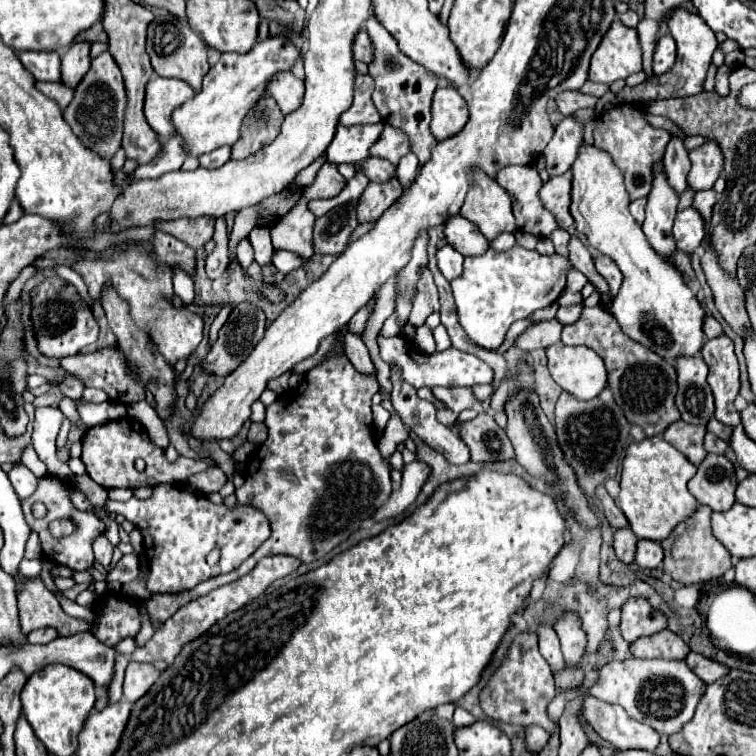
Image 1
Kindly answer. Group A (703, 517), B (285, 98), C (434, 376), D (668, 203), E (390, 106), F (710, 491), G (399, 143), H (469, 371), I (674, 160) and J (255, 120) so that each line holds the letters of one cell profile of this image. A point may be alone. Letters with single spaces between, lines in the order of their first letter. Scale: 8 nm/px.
A
B
C H
D
E
F
G
I
J

